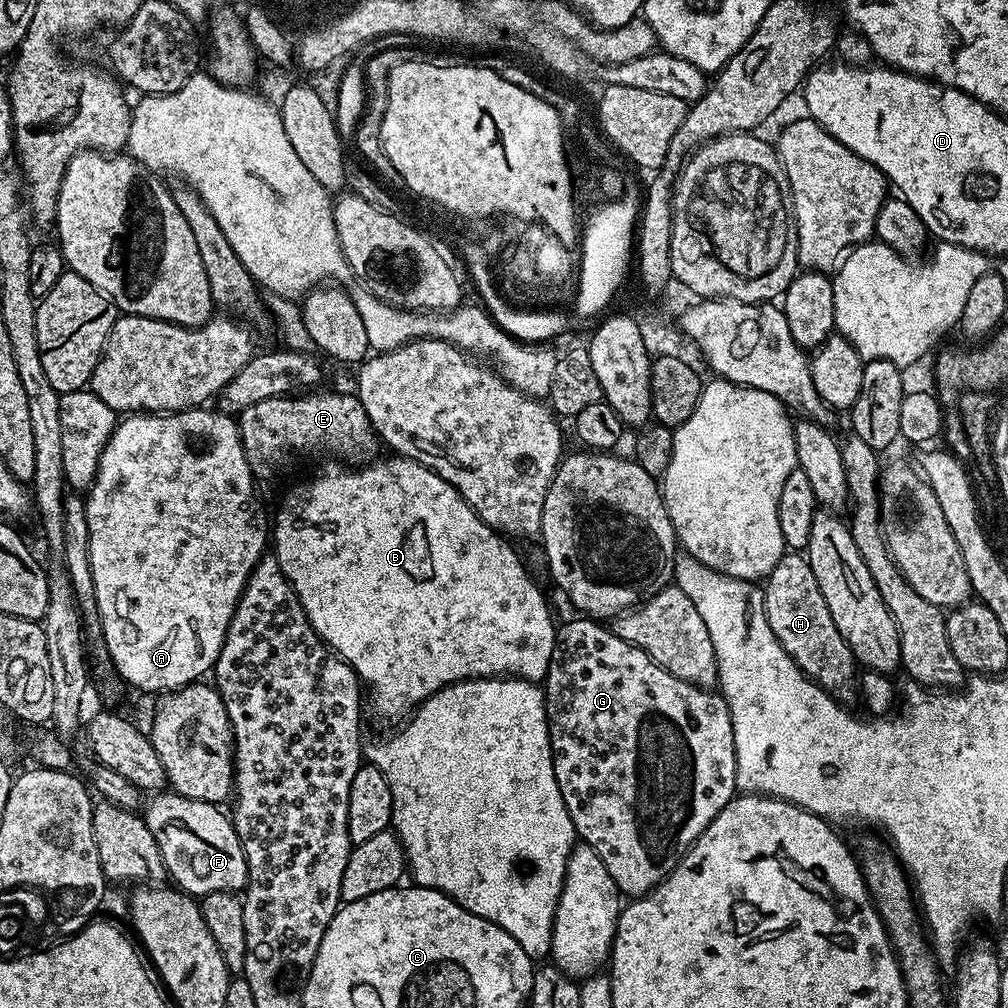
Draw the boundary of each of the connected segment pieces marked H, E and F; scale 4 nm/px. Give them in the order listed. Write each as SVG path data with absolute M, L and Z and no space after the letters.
M800 554L783 556L778 566L774 566L772 573L767 576L763 590L764 613L770 622L770 630L774 630L774 638L778 638L786 654L790 654L790 658L804 671L804 675L816 681L825 692L831 692L841 702L848 702L858 676L858 665L850 646L846 646L846 638L838 634L838 626L834 626L834 618L830 618L830 606L826 606L826 598L822 598L822 590L818 590L818 578L814 578L814 570L810 570L807 559Z
M318 391L266 398L239 414L242 450L257 481L270 479L279 468L294 463L303 452L312 456L356 460L352 462L368 462L377 455L378 437L358 396Z
M171 790L153 795L142 808L146 826L154 834L154 842L158 842L167 875L176 879L177 889L193 898L202 898L211 892L239 893L248 886L244 847L229 813L220 811L224 810L206 802L185 803Z

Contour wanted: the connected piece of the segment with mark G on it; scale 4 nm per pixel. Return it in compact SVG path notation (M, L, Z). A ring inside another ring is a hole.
M576 618L580 620L568 620L562 623L556 629L556 645L552 651L550 658L550 666L548 674L543 681L544 690L544 709L548 715L548 737L550 738L550 750L552 751L552 761L554 762L554 778L558 778L558 790L562 790L562 802L566 802L566 810L570 814L570 818L576 827L576 835L585 844L589 844L598 854L598 858L602 858L602 862L606 862L606 870L610 870L610 878L614 878L614 882L620 887L621 893L628 898L639 898L647 896L652 889L664 881L664 879L676 869L676 864L684 857L685 852L691 848L692 844L704 833L706 826L710 826L710 822L732 801L733 796L737 795L736 786L736 755L734 754L734 730L732 729L732 719L730 718L730 710L725 702L723 695L719 691L699 688L690 682L686 682L682 678L674 678L674 674L670 674L666 670L662 670L662 666L658 666L652 659L642 651L641 648L635 648L630 642L626 642L622 638L616 636L615 631L603 628L603 623L597 622L592 618Z

